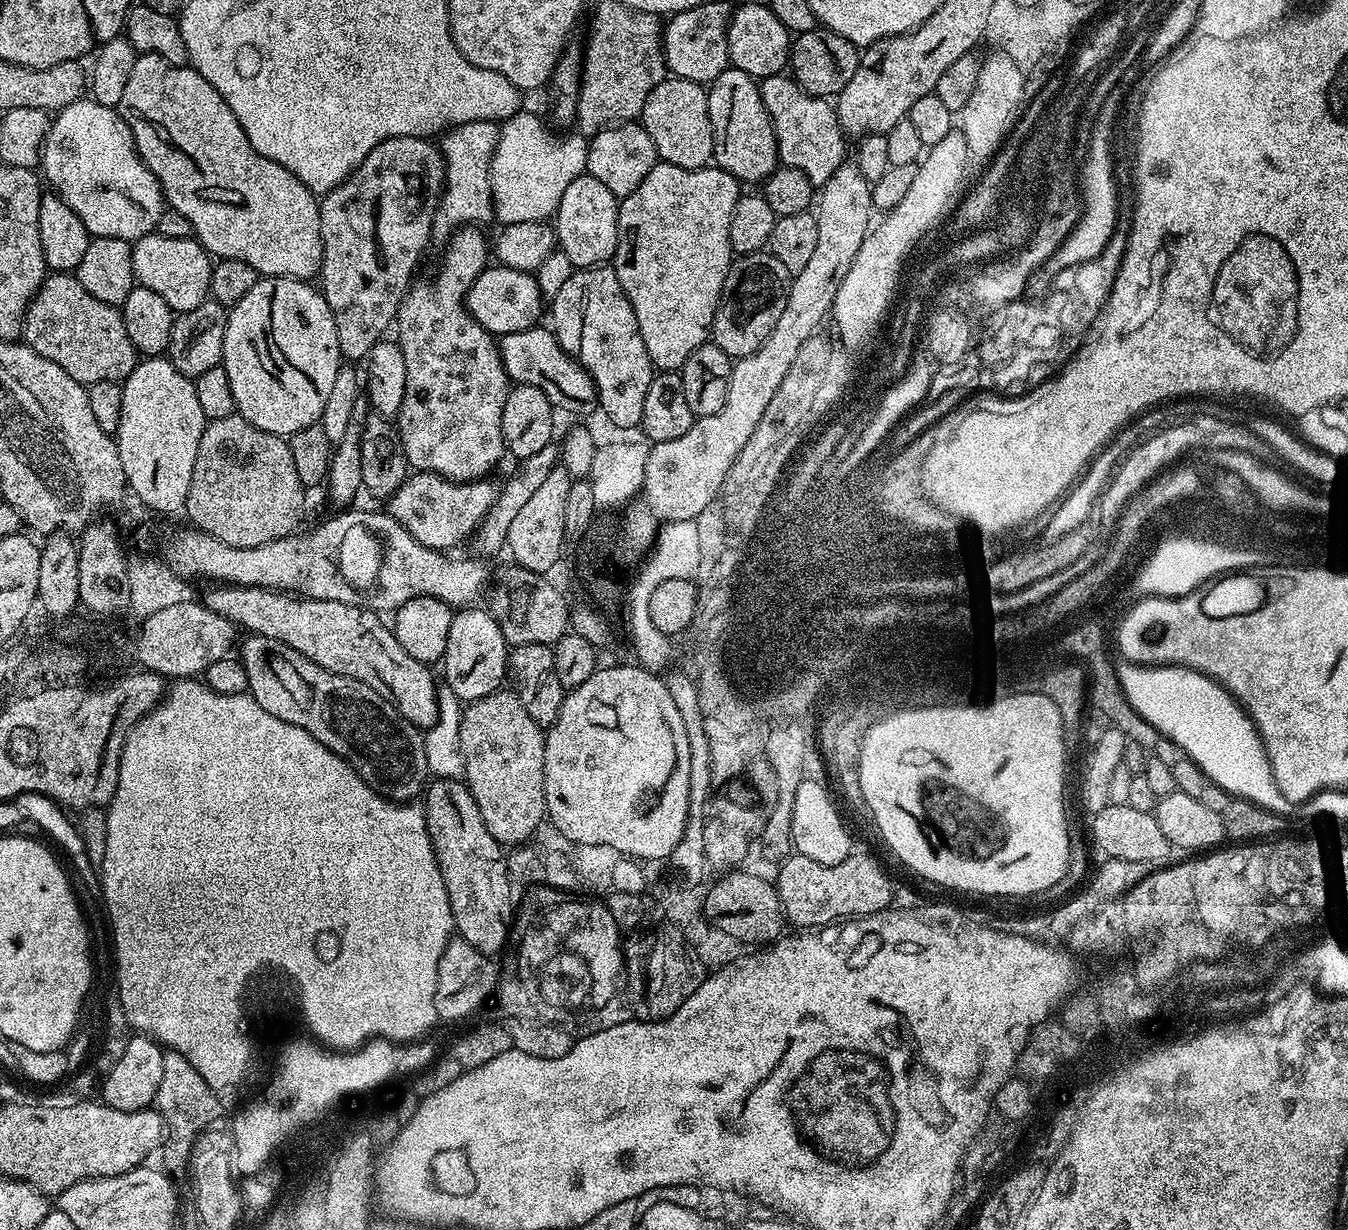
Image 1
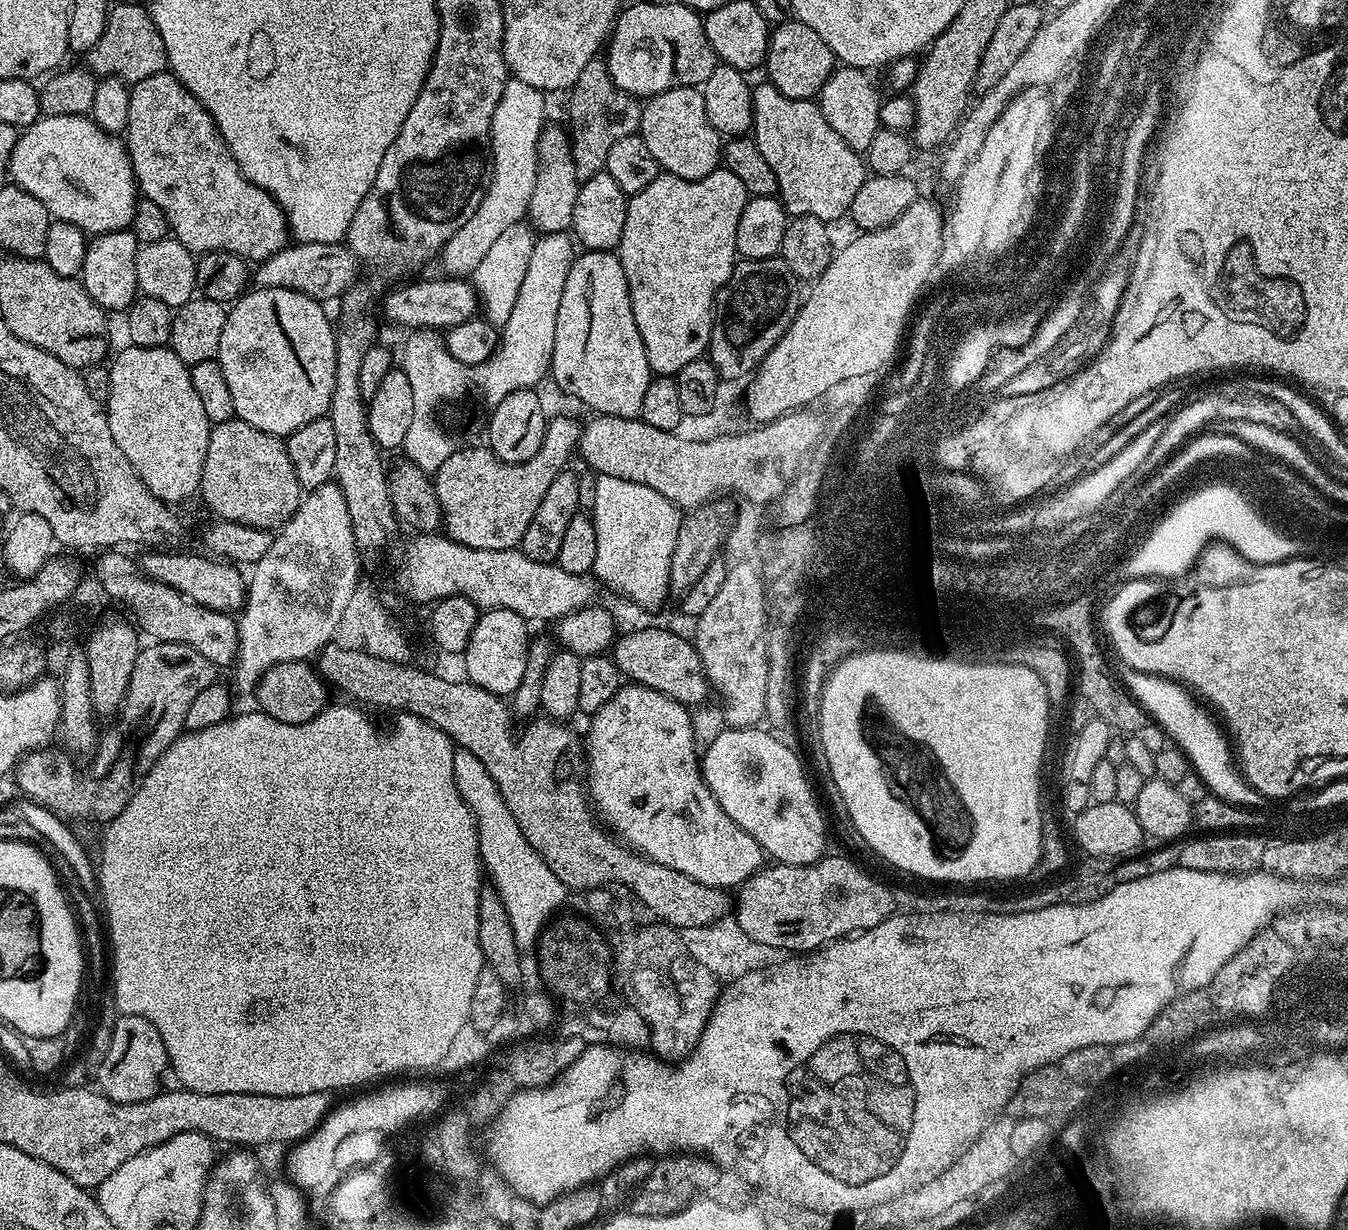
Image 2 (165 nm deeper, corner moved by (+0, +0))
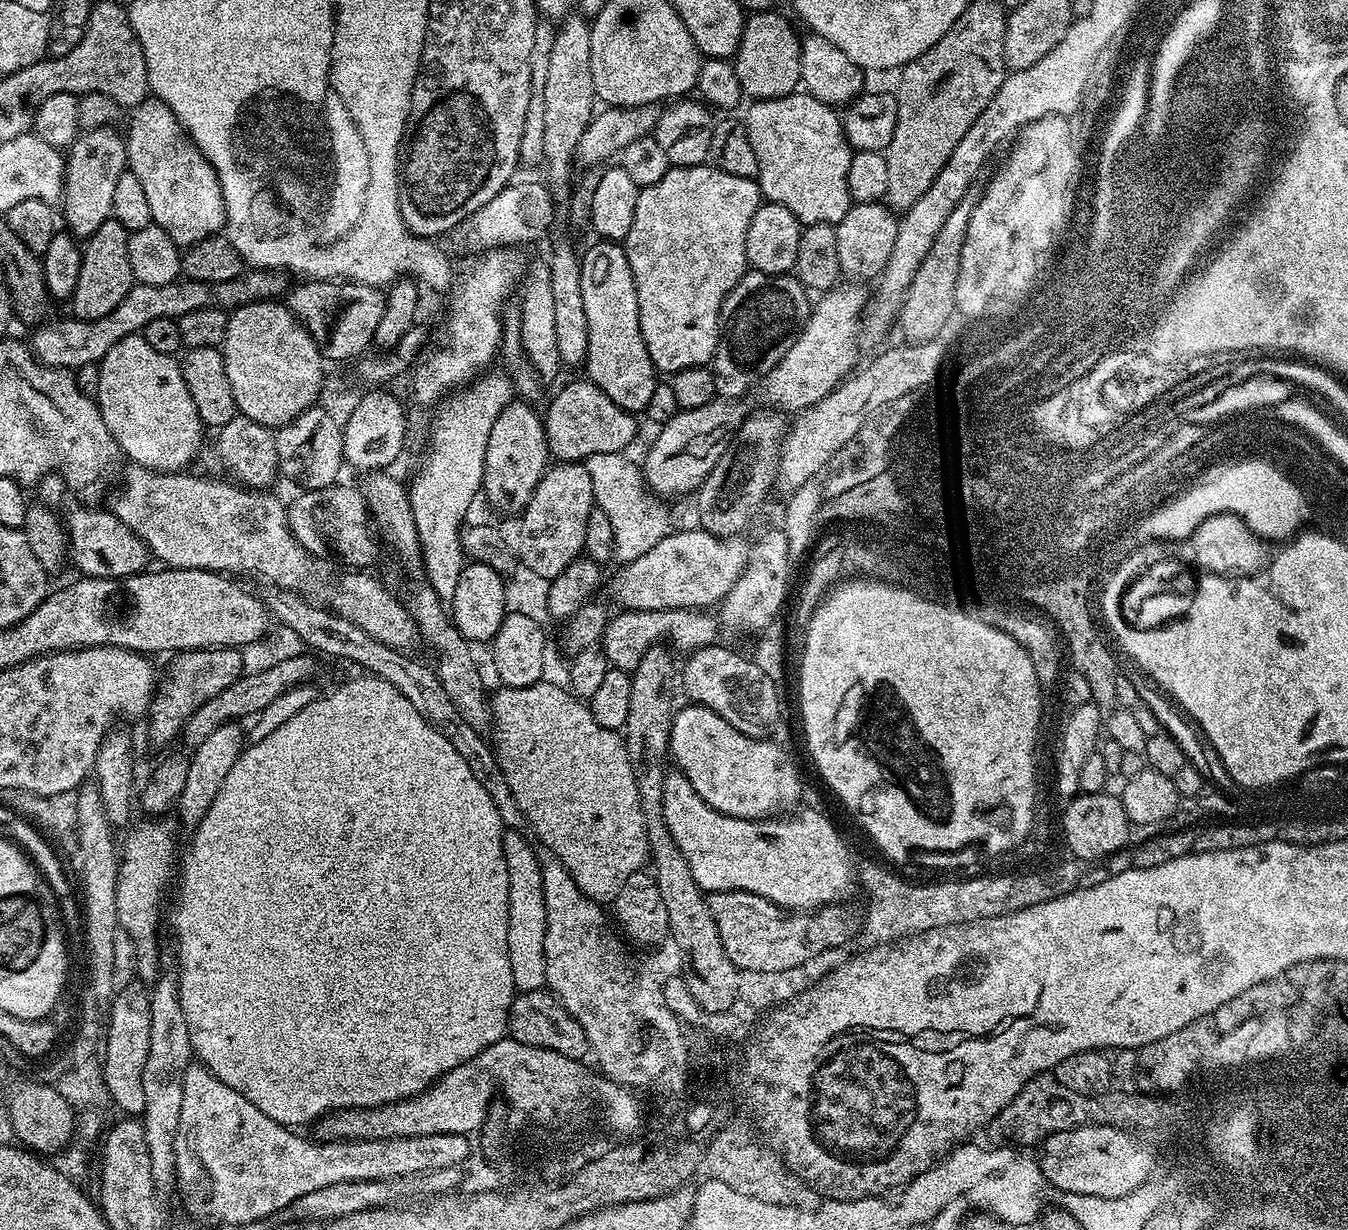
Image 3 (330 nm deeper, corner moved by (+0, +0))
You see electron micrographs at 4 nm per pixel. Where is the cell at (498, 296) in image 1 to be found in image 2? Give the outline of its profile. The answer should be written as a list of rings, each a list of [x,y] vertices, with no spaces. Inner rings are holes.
[[[464,278],[444,280],[416,280],[396,288],[384,300],[384,316],[392,324],[401,324],[407,330],[431,328],[447,330],[473,319],[478,312],[478,297],[473,285]]]

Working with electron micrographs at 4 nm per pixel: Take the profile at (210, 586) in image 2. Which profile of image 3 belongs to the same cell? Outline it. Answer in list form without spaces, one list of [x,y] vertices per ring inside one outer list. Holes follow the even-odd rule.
[[[107,507],[104,508],[72,508],[66,516],[66,556],[77,568],[81,577],[93,576],[94,578],[106,578],[107,580],[121,580],[124,576],[134,576],[138,572],[145,571],[149,567],[150,553],[146,542],[126,526]]]

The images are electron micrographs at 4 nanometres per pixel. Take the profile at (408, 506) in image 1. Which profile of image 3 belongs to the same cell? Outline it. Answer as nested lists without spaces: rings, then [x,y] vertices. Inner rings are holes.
[[[581,378],[572,380],[552,401],[548,404],[548,413],[543,413],[544,433],[548,436],[548,446],[551,455],[560,462],[584,462],[589,456],[594,454],[623,453],[632,444],[632,439],[636,436],[637,417],[633,413],[627,412],[622,406],[610,402],[606,394],[593,380]]]

